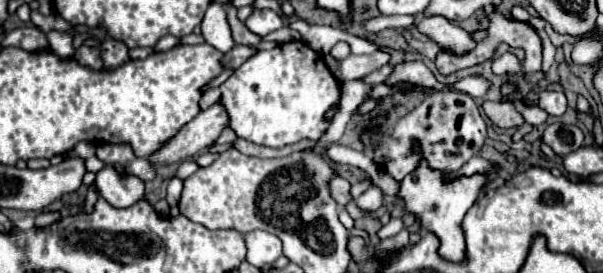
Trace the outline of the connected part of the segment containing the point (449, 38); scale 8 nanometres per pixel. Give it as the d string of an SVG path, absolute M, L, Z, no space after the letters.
M421 16L417 20L417 30L431 38L439 48L453 54L467 54L477 46L477 42L467 30L459 28L457 24L451 24L443 16L431 16L429 20Z

